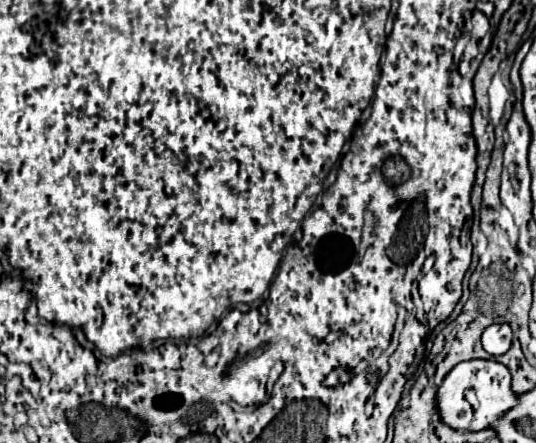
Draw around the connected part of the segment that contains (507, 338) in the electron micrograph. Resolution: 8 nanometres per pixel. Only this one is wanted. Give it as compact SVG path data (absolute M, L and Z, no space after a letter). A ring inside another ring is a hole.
M506 323L502 325L490 325L482 335L482 345L492 355L502 355L512 345L513 332Z

